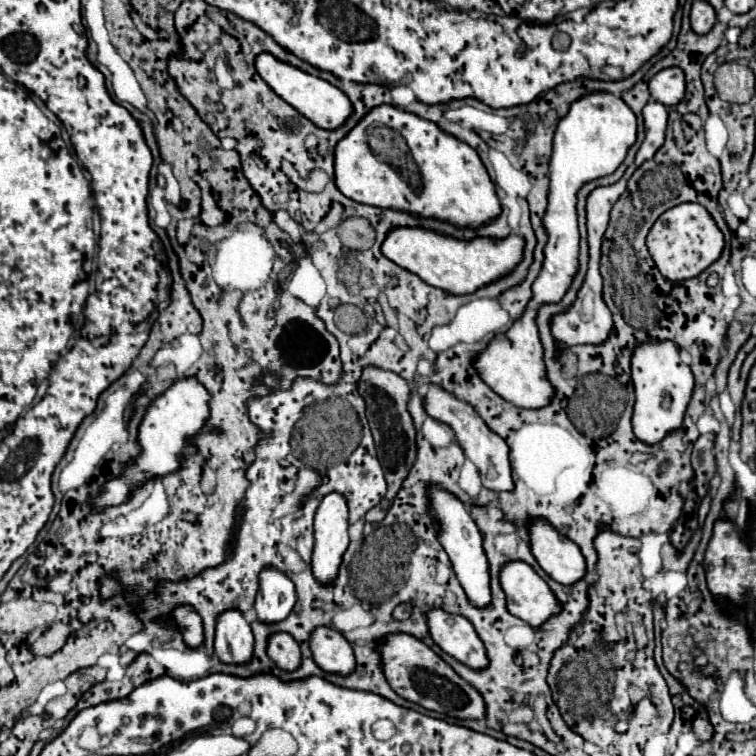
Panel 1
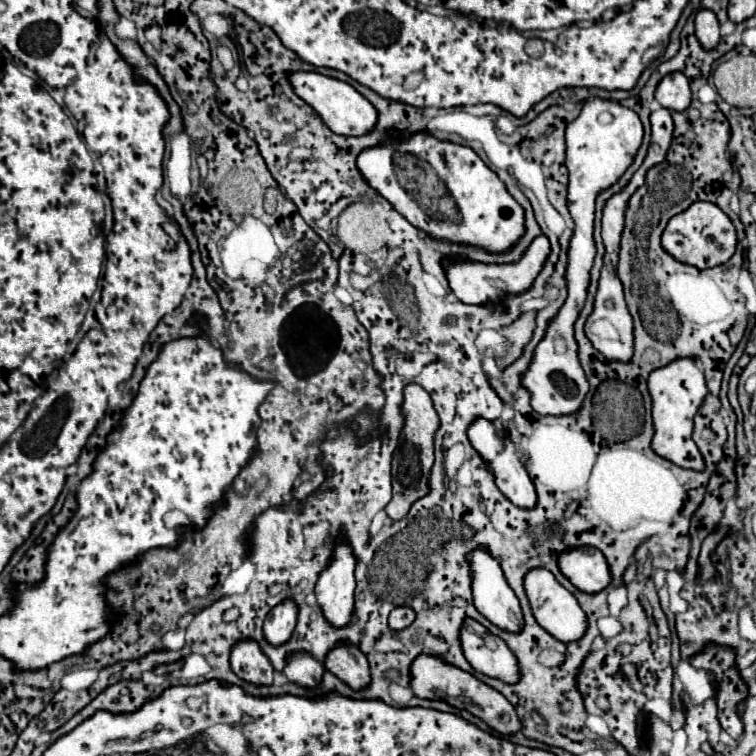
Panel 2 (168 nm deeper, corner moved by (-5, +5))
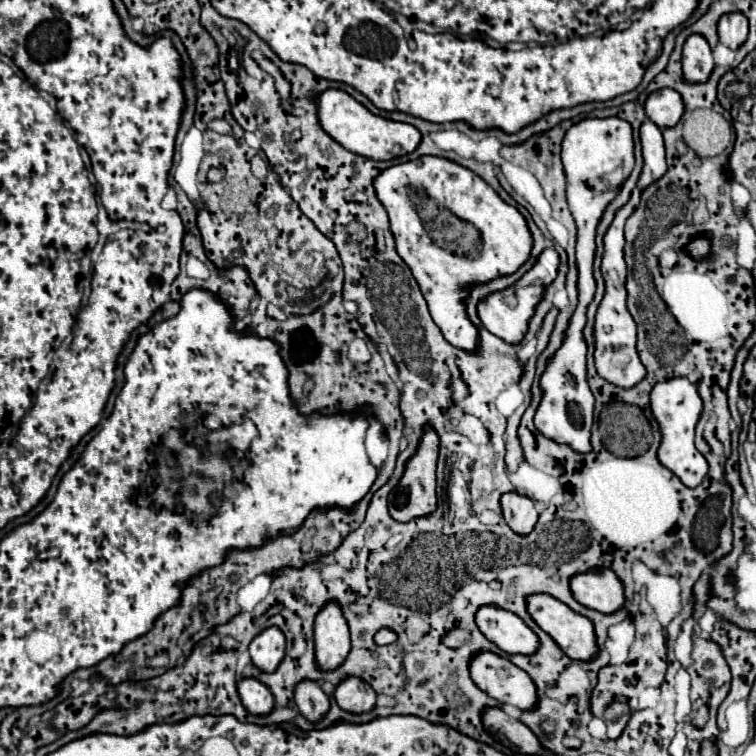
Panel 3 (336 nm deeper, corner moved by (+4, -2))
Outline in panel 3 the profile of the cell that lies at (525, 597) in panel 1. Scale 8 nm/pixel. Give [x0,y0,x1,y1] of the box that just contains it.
[528,593,598,661]

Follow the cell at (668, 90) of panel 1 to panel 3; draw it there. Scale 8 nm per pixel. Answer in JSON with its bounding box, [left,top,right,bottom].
[646,89,684,129]

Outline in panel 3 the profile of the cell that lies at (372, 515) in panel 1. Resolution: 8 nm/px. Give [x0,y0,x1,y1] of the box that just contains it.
[388,427,438,521]

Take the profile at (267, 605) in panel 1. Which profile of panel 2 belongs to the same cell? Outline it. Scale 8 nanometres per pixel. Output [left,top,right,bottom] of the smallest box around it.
[263,598,299,646]

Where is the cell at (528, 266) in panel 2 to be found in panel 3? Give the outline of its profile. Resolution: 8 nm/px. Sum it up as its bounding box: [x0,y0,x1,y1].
[478,247,560,345]

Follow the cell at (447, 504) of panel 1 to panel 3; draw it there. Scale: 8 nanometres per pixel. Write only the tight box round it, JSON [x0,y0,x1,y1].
[476,605,540,655]

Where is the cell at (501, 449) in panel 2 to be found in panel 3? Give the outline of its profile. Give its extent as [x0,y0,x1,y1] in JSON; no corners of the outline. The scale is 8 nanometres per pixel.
[500,493,538,537]

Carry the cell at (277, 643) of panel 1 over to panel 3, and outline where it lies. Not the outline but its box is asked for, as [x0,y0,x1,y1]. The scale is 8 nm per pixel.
[294,681,330,723]

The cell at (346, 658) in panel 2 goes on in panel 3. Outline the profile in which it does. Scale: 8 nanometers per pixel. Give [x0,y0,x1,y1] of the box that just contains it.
[334,677,376,713]

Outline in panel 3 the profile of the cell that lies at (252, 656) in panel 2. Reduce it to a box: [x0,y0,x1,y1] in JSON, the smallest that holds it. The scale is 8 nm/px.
[238,679,274,717]

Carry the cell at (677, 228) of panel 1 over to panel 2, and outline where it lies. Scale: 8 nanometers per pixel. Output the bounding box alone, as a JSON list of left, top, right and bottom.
[661,202,737,268]

